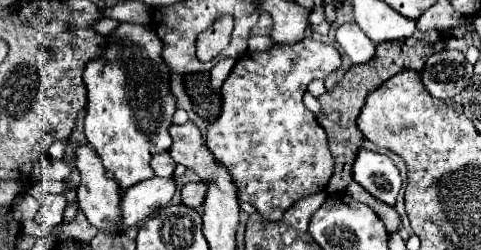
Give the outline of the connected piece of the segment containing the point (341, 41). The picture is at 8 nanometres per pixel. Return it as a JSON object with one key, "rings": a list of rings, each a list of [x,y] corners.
{"rings":[[[342,23],[336,29],[336,43],[344,49],[344,53],[350,57],[352,63],[366,63],[374,55],[374,43],[362,33],[362,29],[354,23]]]}

